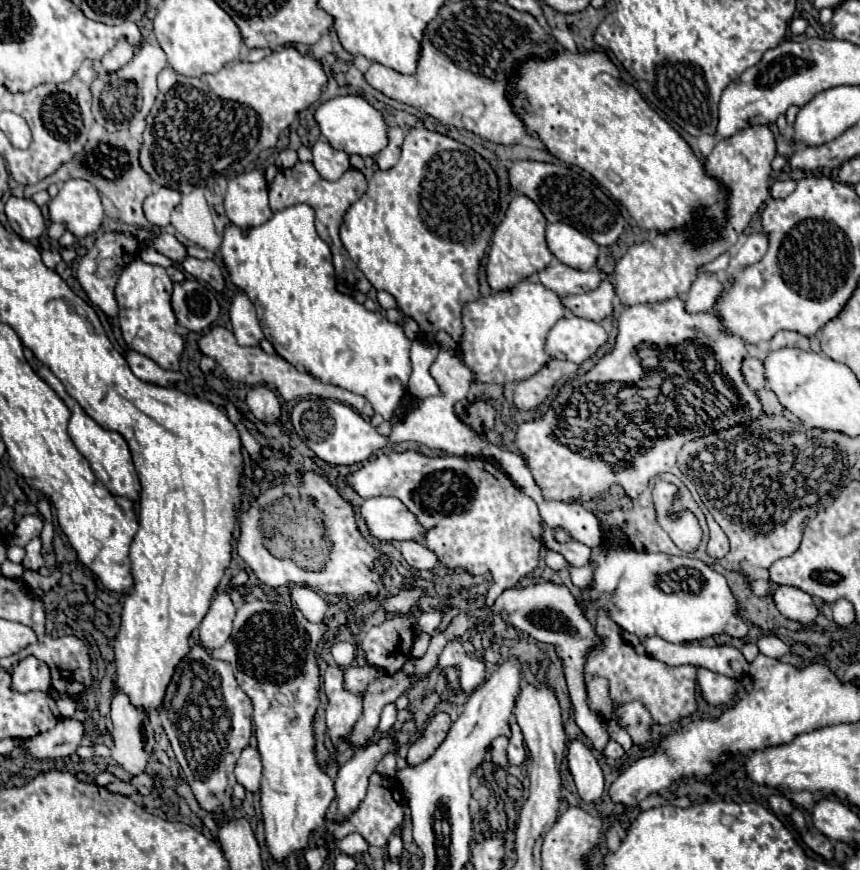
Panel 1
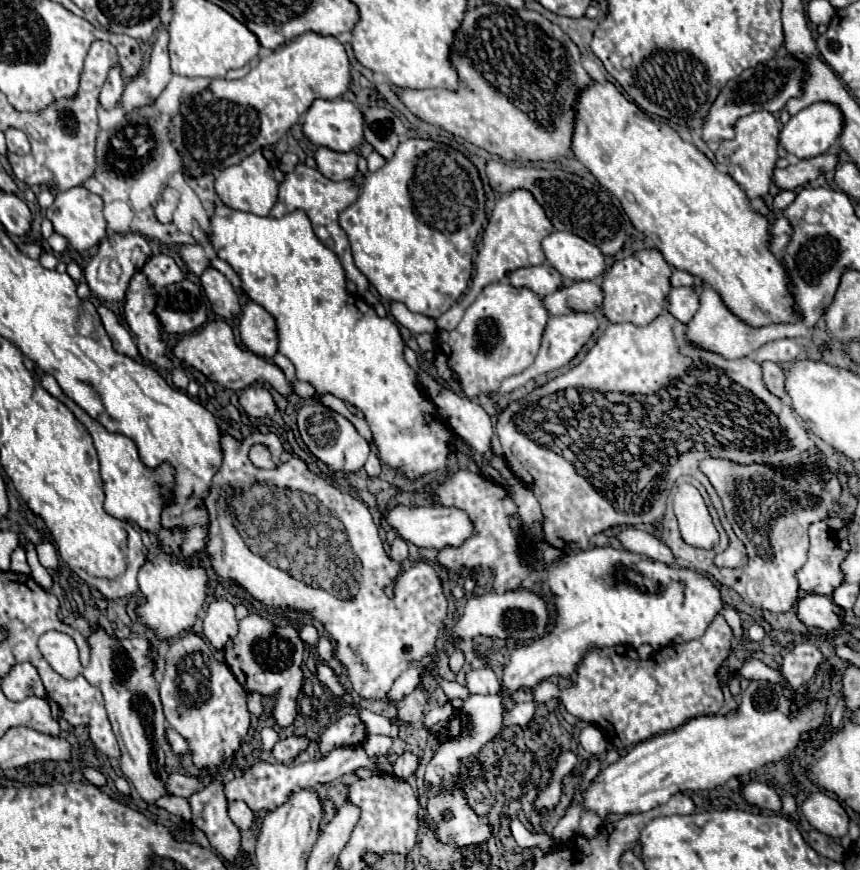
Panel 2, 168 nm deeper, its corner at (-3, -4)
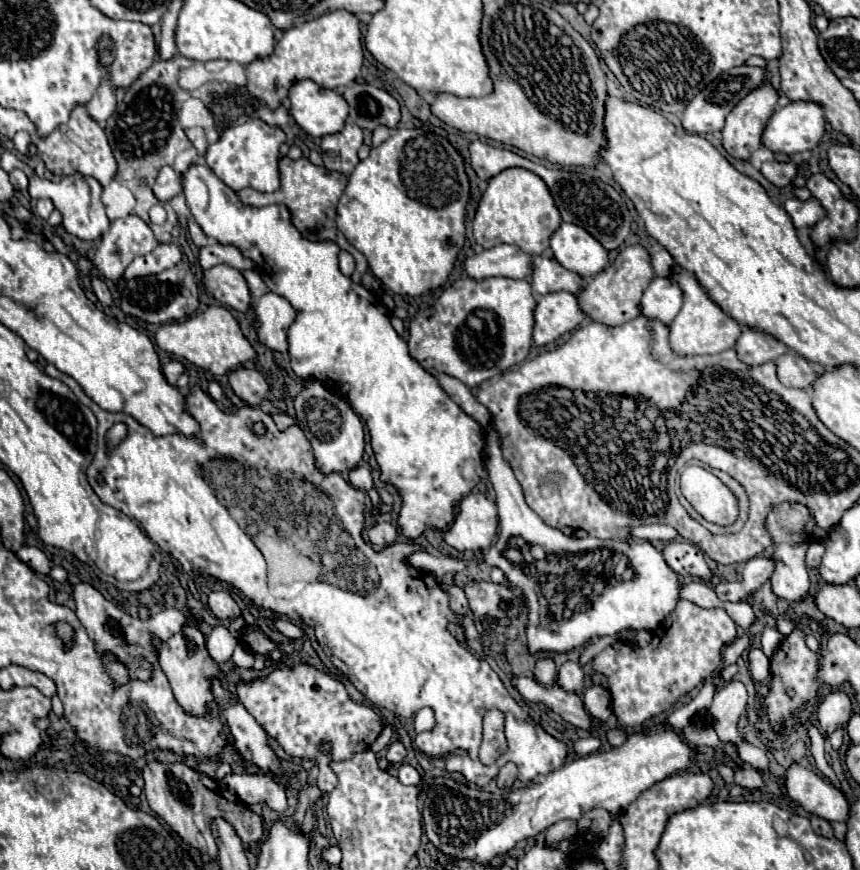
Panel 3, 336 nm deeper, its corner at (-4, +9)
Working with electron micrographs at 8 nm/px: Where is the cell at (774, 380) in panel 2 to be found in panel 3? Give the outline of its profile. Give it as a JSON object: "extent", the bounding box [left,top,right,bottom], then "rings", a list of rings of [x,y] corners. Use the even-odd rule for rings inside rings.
{"extent":[775,353,821,389],"rings":[[[785,353],[775,363],[777,363],[779,381],[785,387],[811,389],[811,385],[821,377],[821,373],[817,373],[815,369],[811,369],[811,365],[803,357],[793,355],[793,353]]]}

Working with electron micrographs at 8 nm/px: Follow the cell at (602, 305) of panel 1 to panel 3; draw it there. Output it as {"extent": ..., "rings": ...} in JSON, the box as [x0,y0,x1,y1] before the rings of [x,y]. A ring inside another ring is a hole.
{"extent":[531,257,581,295],"rings":[[[533,257],[531,269],[533,295],[553,293],[555,289],[577,293],[581,289],[581,277],[575,277],[575,273],[563,269],[555,259]]]}

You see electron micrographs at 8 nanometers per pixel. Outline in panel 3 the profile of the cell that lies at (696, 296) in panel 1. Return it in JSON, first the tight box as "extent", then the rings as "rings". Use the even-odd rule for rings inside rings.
{"extent":[639,277,683,325],"rings":[[[657,277],[645,289],[639,307],[643,317],[669,325],[675,319],[675,313],[679,313],[681,303],[683,297],[679,297],[679,287],[671,285],[667,277]]]}

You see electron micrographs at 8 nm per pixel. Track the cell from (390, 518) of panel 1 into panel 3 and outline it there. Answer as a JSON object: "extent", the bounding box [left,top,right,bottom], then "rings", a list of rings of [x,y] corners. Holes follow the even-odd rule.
{"extent":[443,493,499,549],"rings":[[[471,493],[461,501],[461,513],[443,531],[443,539],[459,549],[487,549],[497,535],[499,515],[497,505],[485,493]]]}

